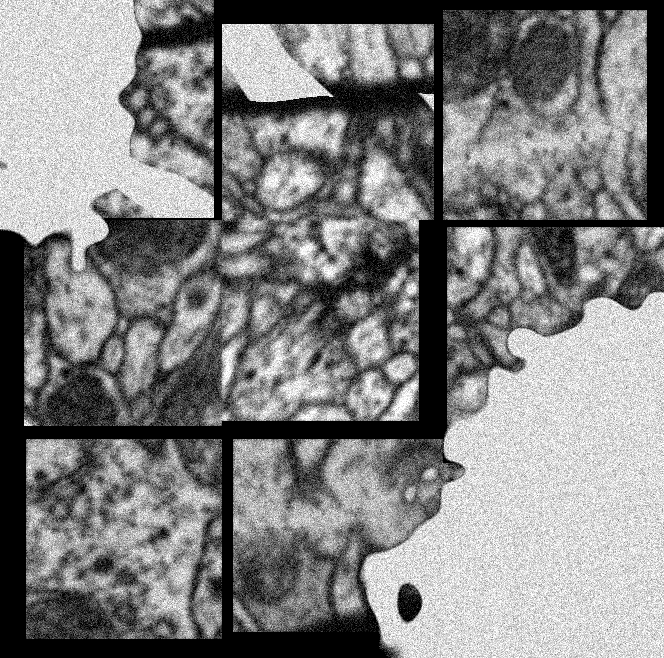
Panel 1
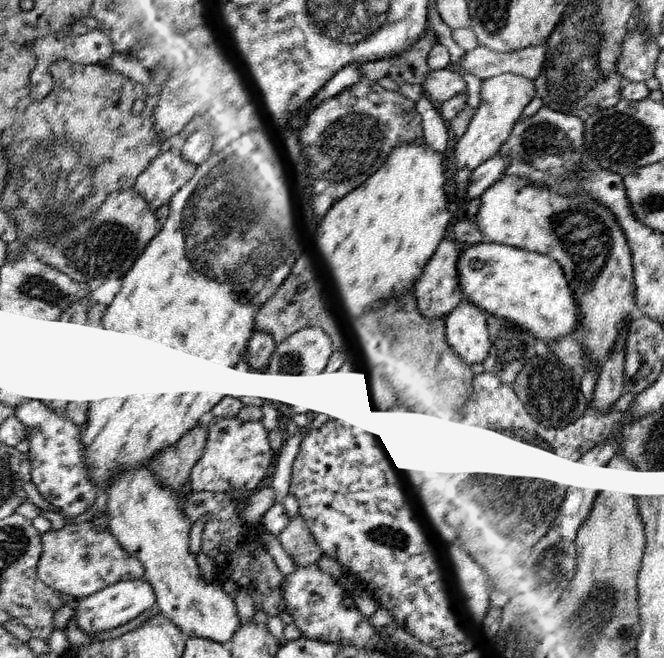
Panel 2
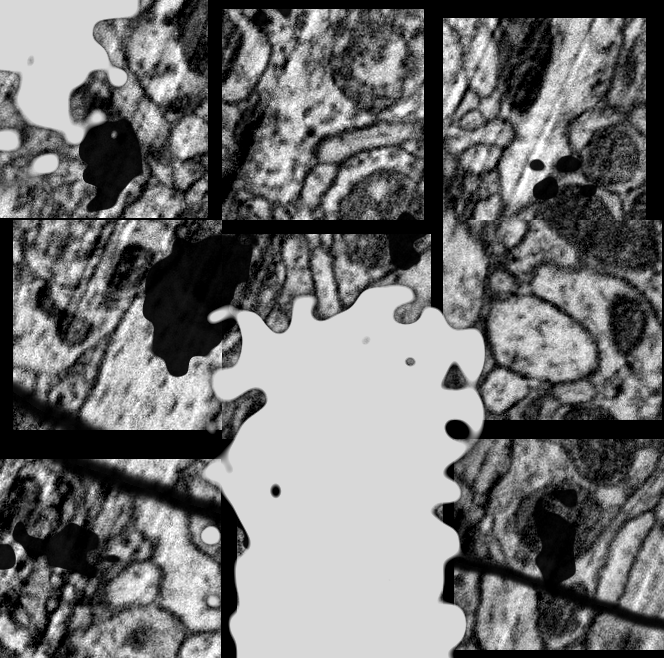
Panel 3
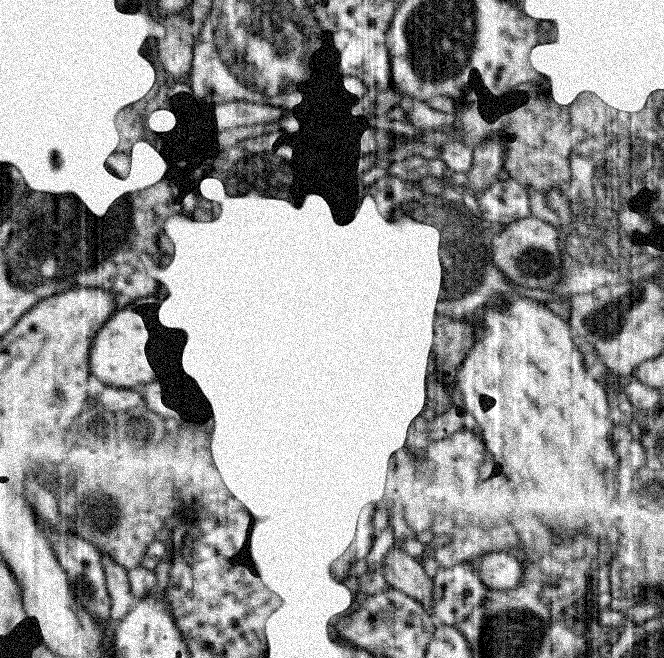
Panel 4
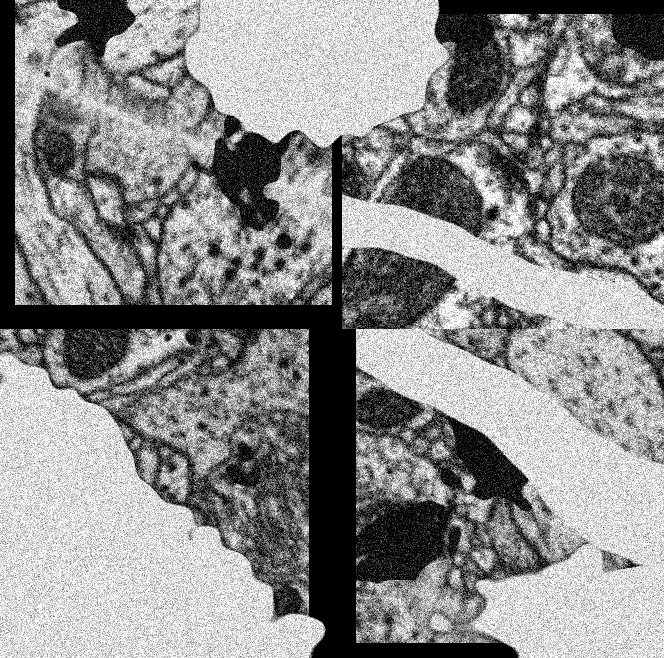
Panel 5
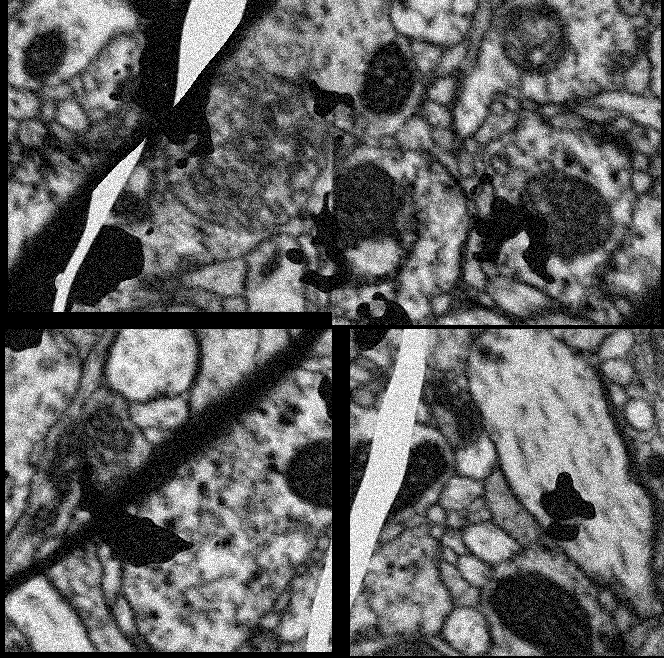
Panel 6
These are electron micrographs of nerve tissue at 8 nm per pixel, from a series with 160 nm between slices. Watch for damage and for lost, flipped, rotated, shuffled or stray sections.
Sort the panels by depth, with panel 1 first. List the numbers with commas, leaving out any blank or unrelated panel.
1, 2, 3, 4, 5, 6

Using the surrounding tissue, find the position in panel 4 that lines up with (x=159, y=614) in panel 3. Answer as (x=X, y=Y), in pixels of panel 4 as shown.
(x=500, y=613)

